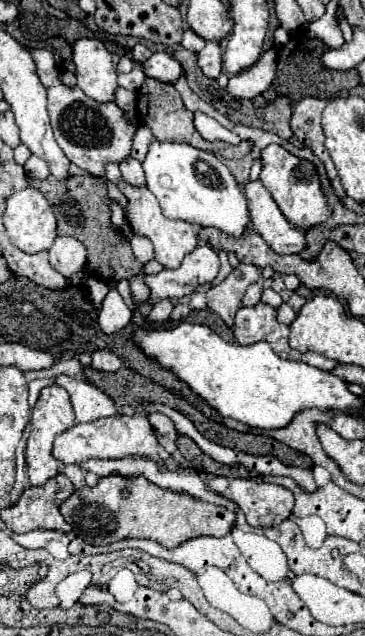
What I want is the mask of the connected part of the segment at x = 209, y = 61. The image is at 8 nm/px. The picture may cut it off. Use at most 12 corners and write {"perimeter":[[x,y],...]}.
{"perimeter":[[208,41],[198,53],[200,69],[216,79],[216,47]]}

